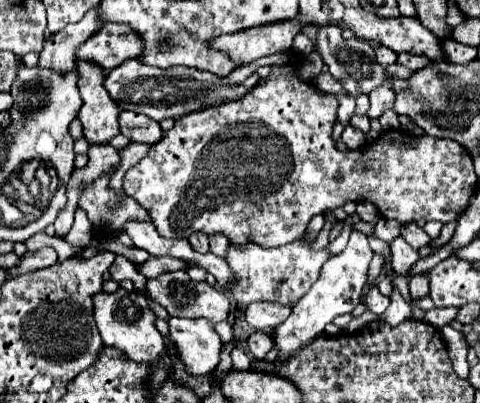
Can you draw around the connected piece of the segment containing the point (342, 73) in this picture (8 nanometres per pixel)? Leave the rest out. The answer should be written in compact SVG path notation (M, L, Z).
M317 25L317 51L323 57L323 63L329 67L329 73L353 95L369 95L373 87L381 85L385 79L385 67L381 67L375 61L375 51L365 39L351 39L351 45L347 39L343 39L343 29L337 25Z

